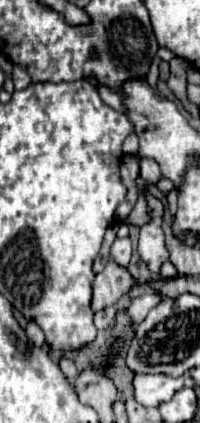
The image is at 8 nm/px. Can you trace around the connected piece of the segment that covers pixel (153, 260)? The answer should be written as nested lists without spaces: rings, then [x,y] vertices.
[[[146,196],[150,206],[152,220],[140,228],[138,252],[140,258],[148,264],[150,272],[158,274],[164,260],[168,260],[168,250],[164,246],[164,232],[162,232],[162,202],[154,196]]]

